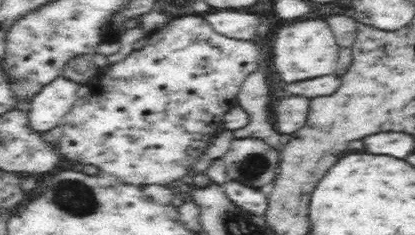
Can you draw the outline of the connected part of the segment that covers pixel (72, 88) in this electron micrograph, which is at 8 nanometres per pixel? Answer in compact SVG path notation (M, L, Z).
M63 76L47 84L28 106L28 125L36 132L45 133L64 122L64 115L78 96L78 83Z

